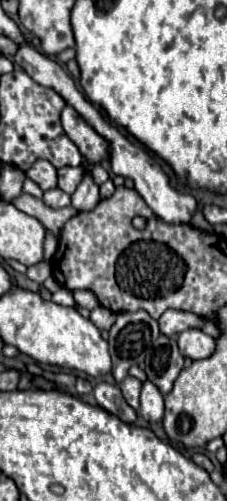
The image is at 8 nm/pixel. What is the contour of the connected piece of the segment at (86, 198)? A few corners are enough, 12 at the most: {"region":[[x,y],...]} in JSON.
{"region":[[87,173],[71,195],[75,211],[95,209],[99,187]]}

